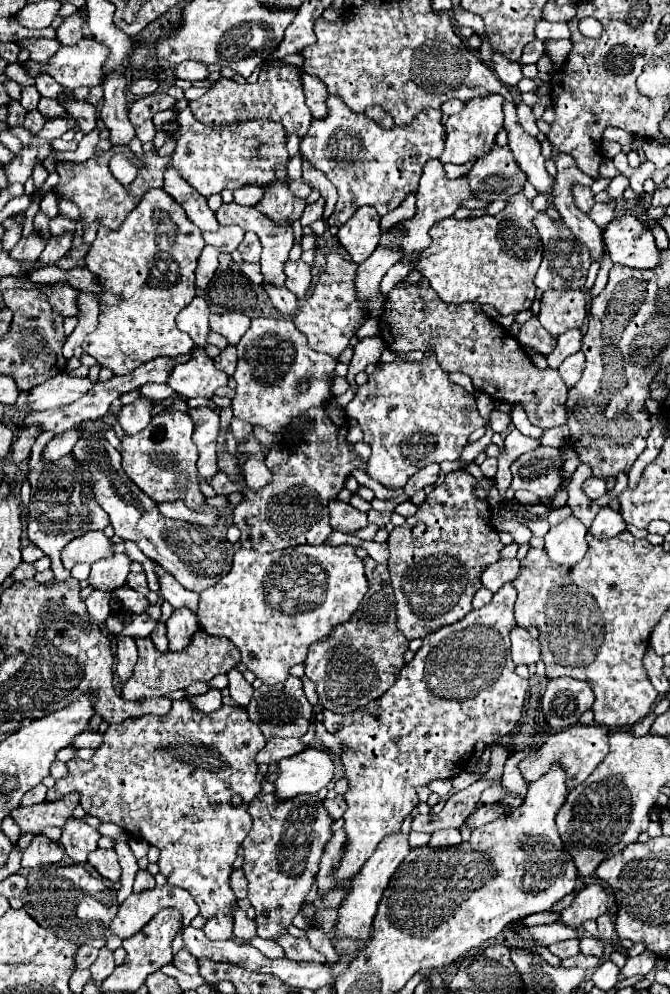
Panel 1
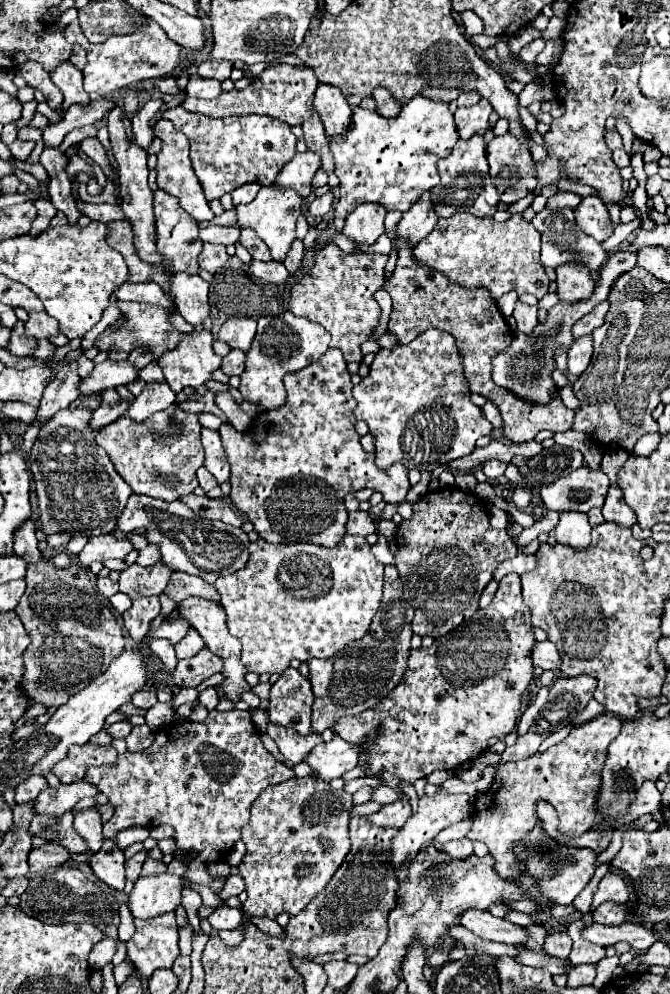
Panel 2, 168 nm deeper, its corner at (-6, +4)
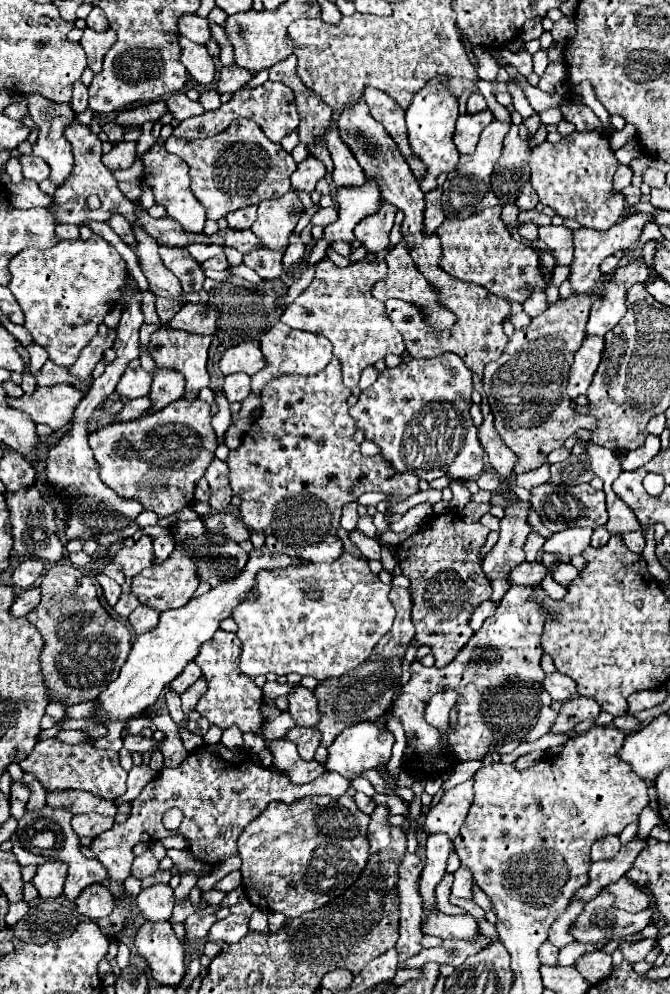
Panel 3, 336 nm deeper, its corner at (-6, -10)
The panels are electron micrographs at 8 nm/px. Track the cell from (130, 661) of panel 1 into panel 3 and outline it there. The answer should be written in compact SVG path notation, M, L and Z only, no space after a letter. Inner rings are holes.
M137 606L131 614L129 614L129 624L133 628L133 632L139 636L139 632L151 632L151 628L155 628L155 624L159 622L159 612L147 608L147 606Z

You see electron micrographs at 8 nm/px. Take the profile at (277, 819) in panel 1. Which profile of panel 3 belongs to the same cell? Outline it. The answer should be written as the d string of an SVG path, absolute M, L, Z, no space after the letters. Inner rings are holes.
M349 794L339 798L305 796L303 800L291 804L271 802L259 818L245 826L245 832L237 840L243 860L243 890L247 898L263 912L281 912L287 918L299 918L305 912L325 906L335 896L345 892L345 888L349 888L365 868L369 858L367 826L369 816L357 808L353 796Z

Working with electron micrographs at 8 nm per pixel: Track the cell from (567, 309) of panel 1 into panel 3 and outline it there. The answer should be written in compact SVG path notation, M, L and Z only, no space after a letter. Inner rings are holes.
M641 212L641 214L633 214L633 216L623 218L621 222L617 222L613 228L609 228L609 230L605 230L605 232L599 232L599 230L593 230L593 228L583 228L583 226L581 226L579 230L575 230L575 232L573 232L575 256L573 256L573 262L571 262L571 274L569 274L569 278L567 278L567 280L571 282L573 294L591 292L591 290L595 288L595 284L601 282L599 264L601 264L607 256L611 256L611 254L615 254L615 252L619 252L619 250L631 248L631 246L637 242L637 238L639 238L639 234L641 234L641 230L643 230L643 224L645 224L647 220L653 220L653 216Z

